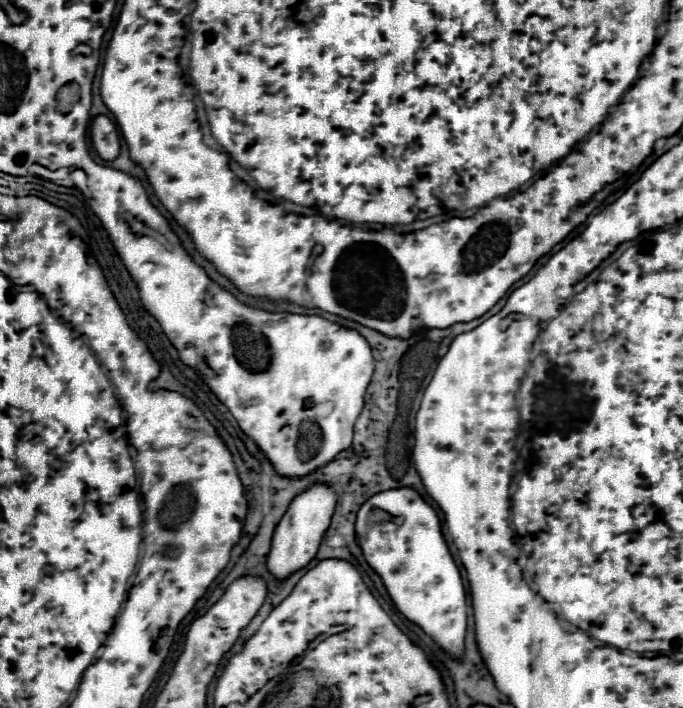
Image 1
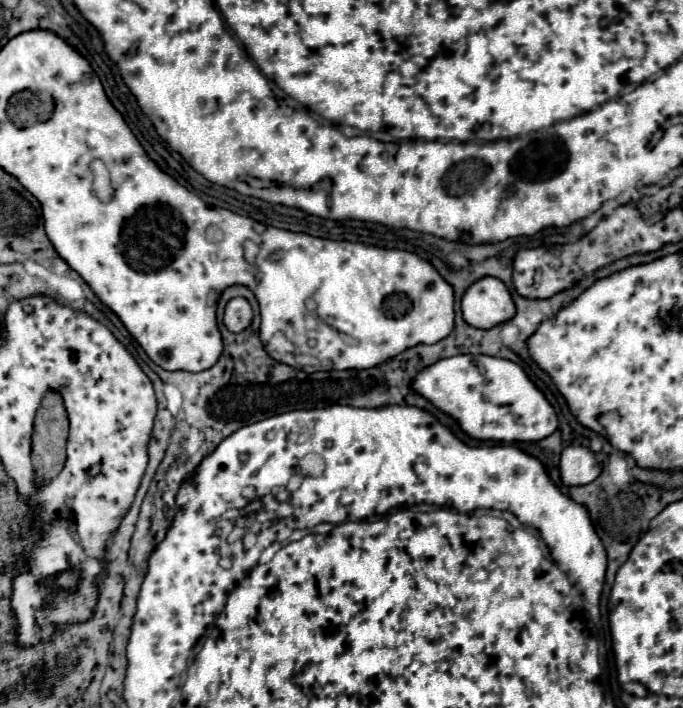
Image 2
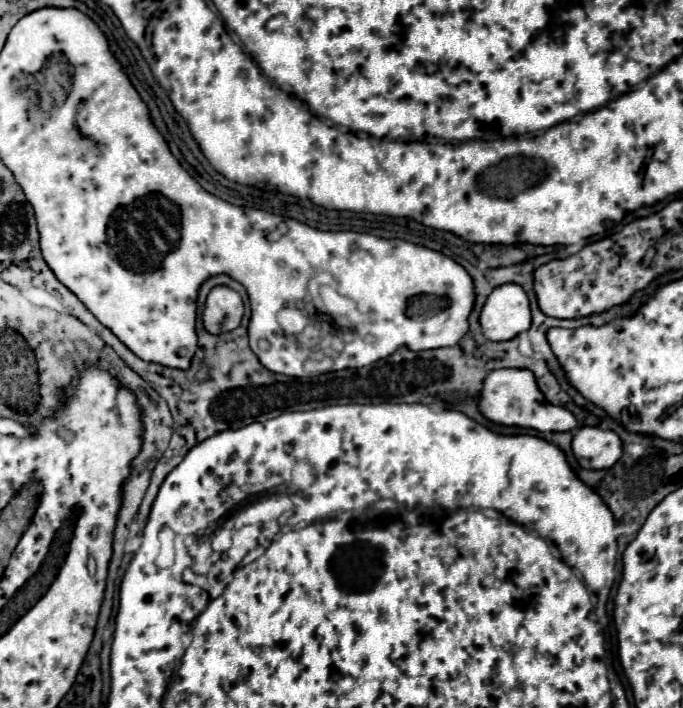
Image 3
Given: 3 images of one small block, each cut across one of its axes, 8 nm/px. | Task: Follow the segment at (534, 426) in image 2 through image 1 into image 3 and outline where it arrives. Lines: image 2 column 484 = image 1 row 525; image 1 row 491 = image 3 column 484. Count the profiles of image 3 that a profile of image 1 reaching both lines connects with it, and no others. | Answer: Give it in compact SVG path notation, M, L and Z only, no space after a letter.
M502 368L488 374L484 382L484 394L480 398L480 412L488 420L496 424L504 424L504 426L524 426L524 428L540 430L540 432L568 432L576 428L576 418L570 410L562 406L552 406L546 402L530 370Z

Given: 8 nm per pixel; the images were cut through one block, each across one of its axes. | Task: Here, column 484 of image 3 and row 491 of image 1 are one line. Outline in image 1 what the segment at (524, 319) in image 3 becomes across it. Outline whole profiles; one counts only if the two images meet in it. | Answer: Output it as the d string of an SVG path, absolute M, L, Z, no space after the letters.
M312 484L290 502L286 514L280 518L274 530L272 548L270 548L268 562L266 562L270 574L284 580L292 572L304 568L316 556L320 542L324 538L324 532L330 526L334 508L336 508L336 490L330 484Z

